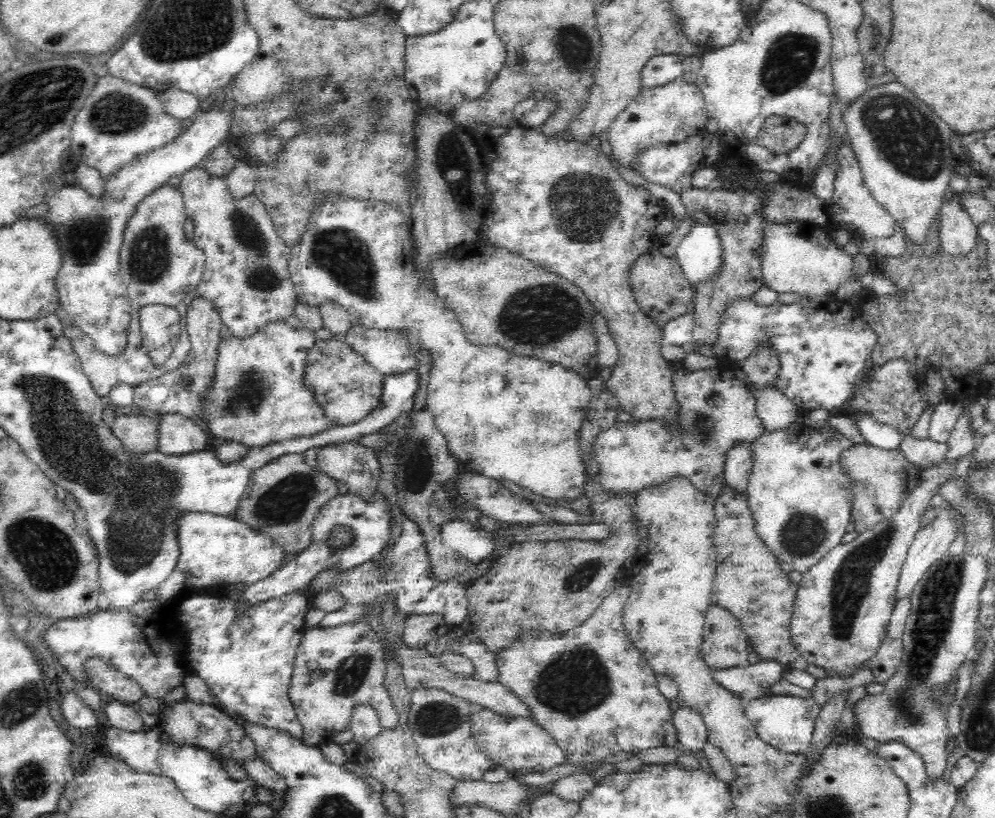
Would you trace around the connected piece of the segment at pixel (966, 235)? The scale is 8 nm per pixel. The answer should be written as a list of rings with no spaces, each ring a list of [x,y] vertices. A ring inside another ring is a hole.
[[[958,194],[950,202],[944,201],[939,224],[940,253],[966,256],[976,248],[979,235],[970,216],[963,210]]]

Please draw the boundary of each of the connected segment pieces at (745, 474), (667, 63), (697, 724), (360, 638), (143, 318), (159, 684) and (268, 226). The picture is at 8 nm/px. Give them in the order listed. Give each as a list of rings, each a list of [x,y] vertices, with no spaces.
[[[736,442],[725,456],[724,477],[726,483],[736,492],[745,492],[749,484],[753,469],[751,446],[752,442]]]
[[[677,54],[653,56],[641,70],[643,87],[664,86],[683,74],[683,57]]]
[[[680,707],[672,719],[681,747],[686,748],[690,755],[702,753],[708,742],[703,716],[697,710]]]
[[[356,620],[329,628],[307,627],[295,652],[291,684],[287,691],[297,719],[303,726],[300,740],[316,747],[316,744],[330,738],[330,734],[348,730],[354,709],[362,705],[376,710],[384,729],[396,727],[399,715],[384,687],[386,667],[384,644],[364,621]]]
[[[146,305],[140,309],[139,320],[143,345],[151,361],[154,365],[164,364],[179,342],[181,326],[178,311],[164,305]]]
[[[98,608],[85,616],[60,619],[45,630],[44,642],[52,649],[70,677],[78,684],[77,687],[91,688],[90,679],[86,675],[83,664],[92,657],[100,657],[110,663],[114,671],[127,676],[136,682],[145,695],[150,698],[162,699],[185,680],[185,672],[180,666],[181,640],[179,629],[174,636],[160,639],[154,626],[158,621],[153,615],[140,617],[128,609]]]
[[[200,163],[182,174],[178,189],[183,195],[186,217],[195,227],[192,245],[203,254],[205,260],[205,270],[196,288],[195,298],[208,299],[216,307],[222,326],[226,326],[236,338],[250,338],[268,323],[286,323],[286,318],[295,314],[295,304],[298,302],[288,269],[291,248],[279,238],[266,206],[254,192],[240,199],[232,197],[225,176],[211,176]]]

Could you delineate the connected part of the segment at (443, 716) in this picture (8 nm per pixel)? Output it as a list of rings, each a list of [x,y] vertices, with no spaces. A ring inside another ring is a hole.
[[[418,688],[411,692],[412,700],[409,706],[407,722],[412,729],[413,738],[418,746],[420,758],[434,770],[446,773],[457,781],[479,781],[484,774],[493,768],[490,759],[479,750],[471,733],[470,704],[459,696],[449,694],[440,688]]]

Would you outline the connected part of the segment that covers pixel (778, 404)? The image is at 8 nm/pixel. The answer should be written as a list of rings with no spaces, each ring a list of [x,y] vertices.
[[[766,387],[753,393],[763,432],[789,429],[795,425],[798,408],[784,393],[776,387]]]

